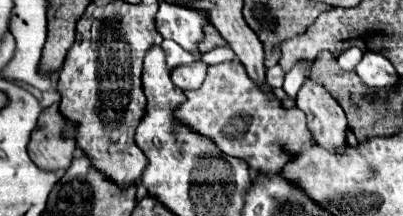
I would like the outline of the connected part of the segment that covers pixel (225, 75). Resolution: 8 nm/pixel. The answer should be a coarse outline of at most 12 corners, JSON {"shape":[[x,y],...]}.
{"shape":[[237,60],[209,66],[175,118],[253,170],[311,140]]}

